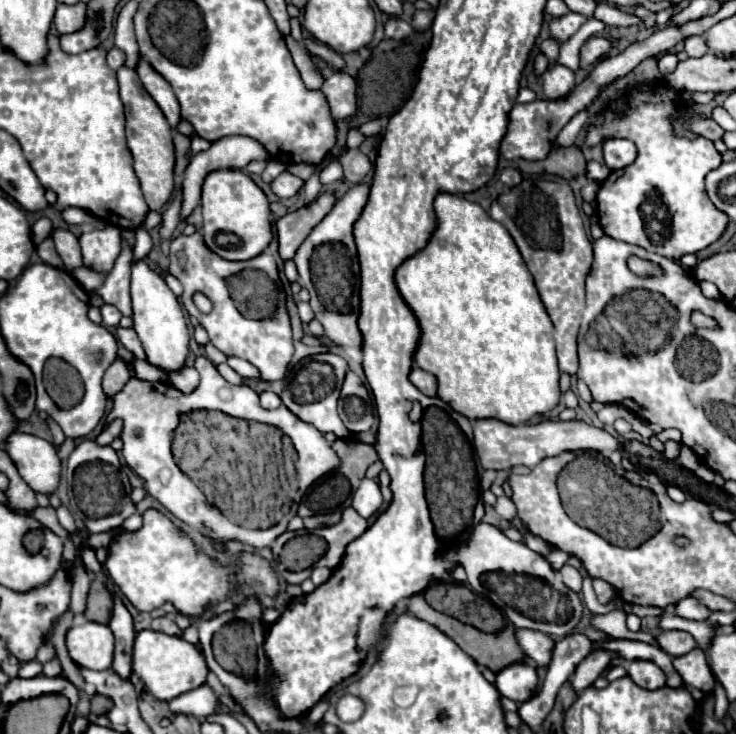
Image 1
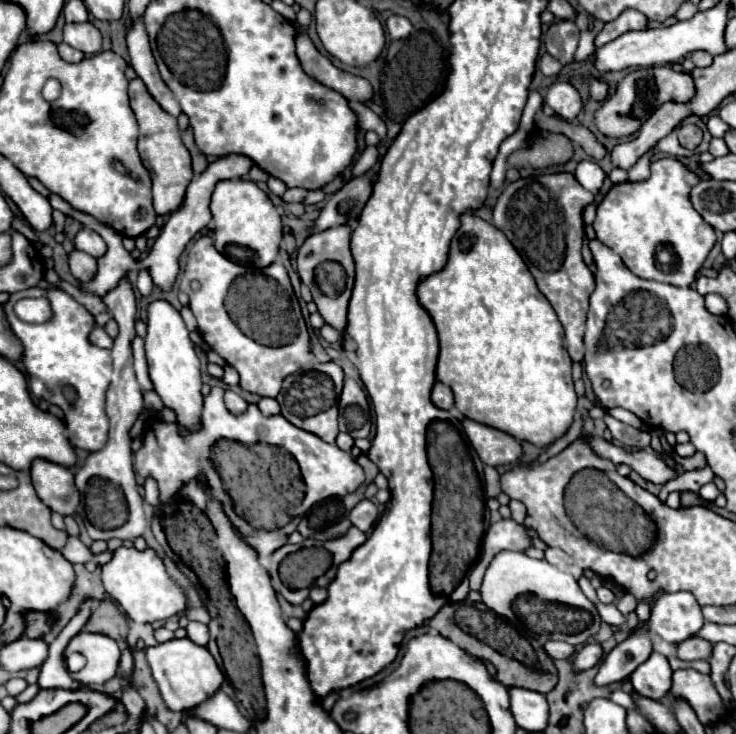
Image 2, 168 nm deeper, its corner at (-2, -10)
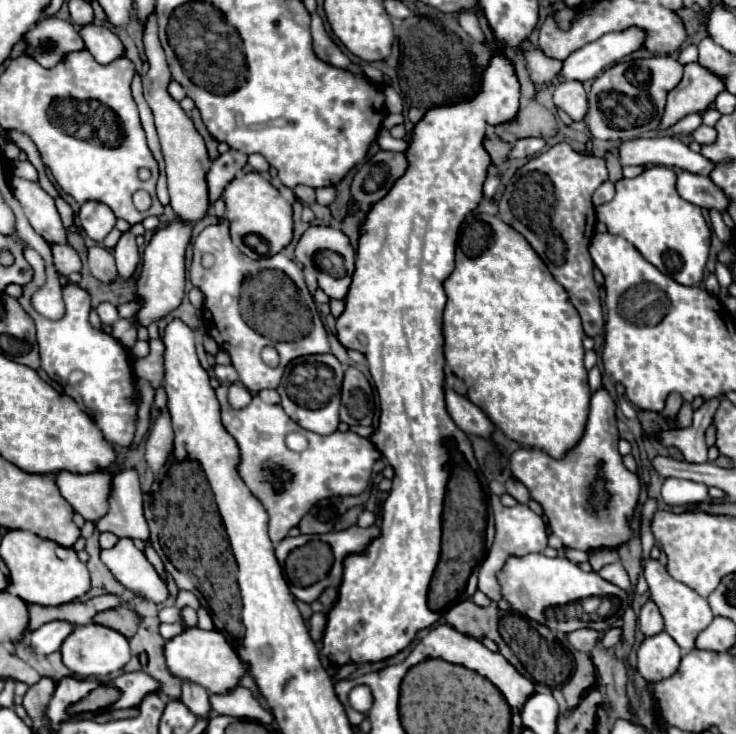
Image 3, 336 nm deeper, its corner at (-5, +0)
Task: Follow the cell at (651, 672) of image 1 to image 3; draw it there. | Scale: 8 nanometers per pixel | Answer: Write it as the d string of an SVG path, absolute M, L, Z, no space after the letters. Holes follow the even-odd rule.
M661 632L643 640L637 652L637 670L649 684L655 684L671 678L679 666L679 660L679 646L675 646L675 640L667 632Z

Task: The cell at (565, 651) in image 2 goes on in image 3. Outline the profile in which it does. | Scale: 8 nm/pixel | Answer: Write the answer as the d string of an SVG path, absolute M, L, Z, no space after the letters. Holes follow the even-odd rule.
M583 628L583 630L575 630L575 632L567 634L567 640L569 640L571 648L575 648L579 652L589 652L599 640L599 632Z

